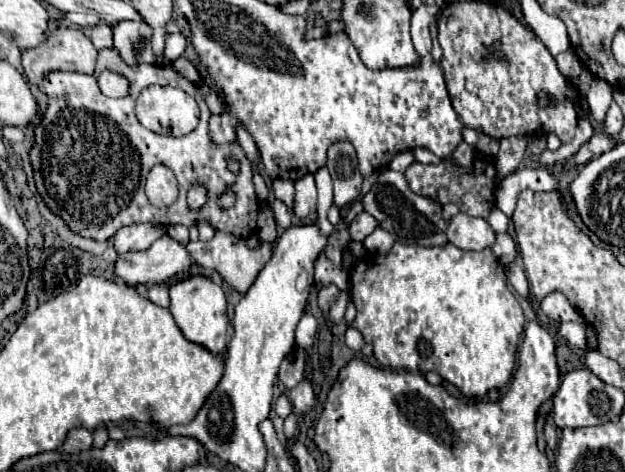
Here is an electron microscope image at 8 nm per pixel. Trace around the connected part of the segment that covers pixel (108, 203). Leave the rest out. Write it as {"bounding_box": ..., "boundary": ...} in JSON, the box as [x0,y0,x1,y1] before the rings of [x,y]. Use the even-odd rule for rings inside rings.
{"bounding_box":[31,49,259,241],"boundary":[[[101,49],[101,55],[97,59],[97,67],[95,67],[93,75],[75,73],[75,71],[53,71],[53,73],[47,73],[43,77],[41,89],[49,95],[49,107],[45,111],[45,117],[41,119],[41,125],[35,129],[35,145],[31,149],[31,163],[35,169],[37,191],[41,193],[41,197],[49,205],[49,209],[59,213],[75,233],[89,237],[89,239],[97,239],[97,241],[109,241],[121,229],[121,225],[125,227],[125,225],[149,223],[149,221],[163,223],[163,225],[185,225],[185,227],[207,223],[215,229],[229,231],[241,239],[247,239],[249,235],[253,235],[257,231],[259,203],[257,203],[257,195],[255,195],[253,181],[251,181],[251,163],[247,161],[245,151],[241,149],[239,141],[235,141],[233,145],[213,145],[213,141],[209,141],[211,111],[209,111],[207,103],[197,93],[197,87],[189,79],[185,79],[183,75],[173,71],[171,67],[147,65],[147,63],[125,65],[125,61],[121,61],[121,55],[115,49]],[[105,69],[119,71],[129,79],[129,83],[131,83],[129,97],[111,99],[111,97],[101,93],[99,83],[97,83],[97,75]],[[149,85],[173,85],[173,87],[183,89],[185,93],[191,93],[195,97],[195,101],[199,103],[199,109],[201,109],[201,123],[197,125],[197,129],[185,137],[179,137],[179,139],[151,137],[151,131],[145,129],[135,115],[135,101],[137,101],[141,89],[147,89]],[[229,155],[233,155],[241,161],[241,173],[239,175],[229,173],[229,169],[225,165],[225,159]],[[159,163],[169,167],[179,181],[179,199],[165,209],[151,205],[145,191],[143,191],[147,173],[151,171],[153,165],[159,165]],[[195,181],[205,183],[209,189],[209,203],[203,207],[203,213],[191,213],[187,209],[187,203],[185,203],[185,193],[187,193],[189,185]],[[227,191],[231,191],[235,195],[235,205],[229,209],[221,209],[219,197]]]}

